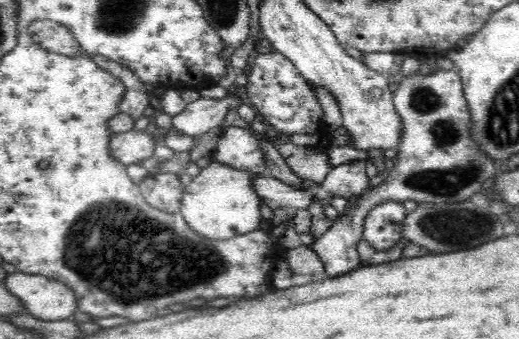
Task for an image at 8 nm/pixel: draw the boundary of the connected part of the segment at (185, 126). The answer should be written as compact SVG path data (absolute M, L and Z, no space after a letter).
M231 90L221 99L199 97L181 113L172 117L173 130L191 137L205 134L215 126L220 127L226 112L238 108L240 104L241 99L237 97L235 90Z

